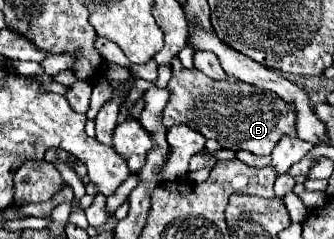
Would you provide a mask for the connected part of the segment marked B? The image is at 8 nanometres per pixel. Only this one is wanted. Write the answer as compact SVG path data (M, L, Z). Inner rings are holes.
M173 58L173 76L167 84L171 90L169 106L163 110L163 124L167 128L175 124L187 124L193 130L199 130L205 138L217 140L223 148L229 150L247 150L255 156L269 156L281 136L297 136L295 134L295 116L297 112L289 102L281 96L261 90L257 86L249 86L243 82L235 82L229 86L229 78L221 82L213 82L207 88L207 78L203 80L201 72L195 68L185 68L179 58Z

